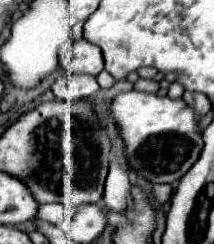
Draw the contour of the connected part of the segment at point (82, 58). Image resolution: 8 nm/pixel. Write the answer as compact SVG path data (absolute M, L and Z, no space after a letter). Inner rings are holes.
M86 39L74 41L74 55L72 55L70 73L74 73L74 75L86 73L86 75L96 77L102 69L104 69L104 59L102 59L100 47L86 41Z

